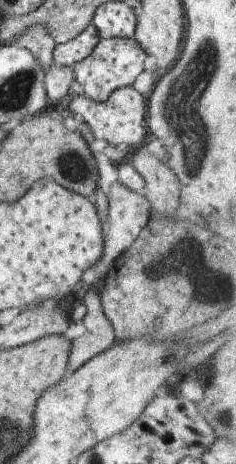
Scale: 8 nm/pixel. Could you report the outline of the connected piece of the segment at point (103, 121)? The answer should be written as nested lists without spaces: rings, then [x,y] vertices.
[[[132,86],[113,90],[106,100],[95,101],[87,96],[75,95],[69,103],[69,110],[73,116],[81,120],[90,129],[93,138],[104,140],[108,144],[134,150],[148,139],[145,122],[146,100],[136,92]]]

